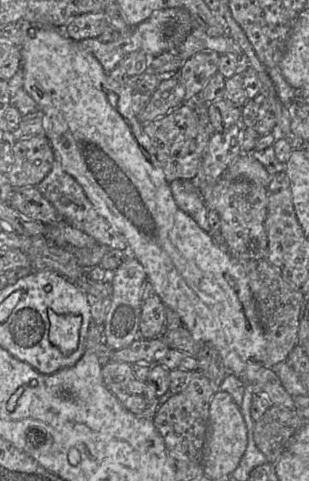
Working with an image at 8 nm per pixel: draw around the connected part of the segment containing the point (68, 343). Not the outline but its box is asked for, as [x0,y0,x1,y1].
[47,308,82,355]

